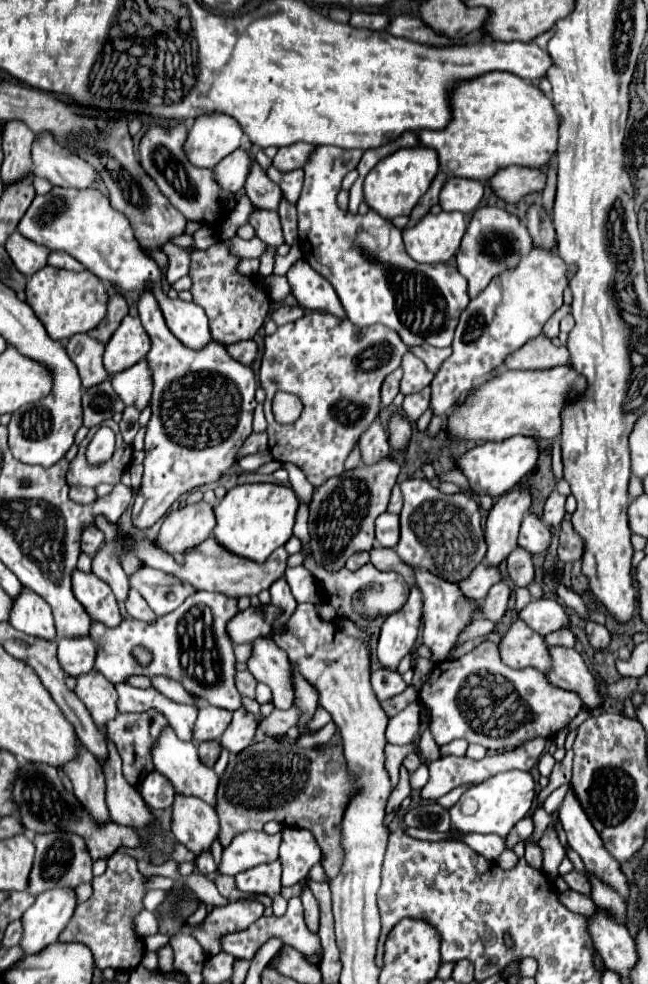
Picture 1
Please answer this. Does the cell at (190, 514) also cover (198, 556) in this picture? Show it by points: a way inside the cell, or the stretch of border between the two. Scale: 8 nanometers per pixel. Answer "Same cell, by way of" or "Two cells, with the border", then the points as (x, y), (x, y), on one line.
Two cells, with the border (156, 541), (156, 544), (161, 549), (175, 556), (178, 562), (182, 562), (183, 555), (187, 549), (192, 549), (212, 536)

